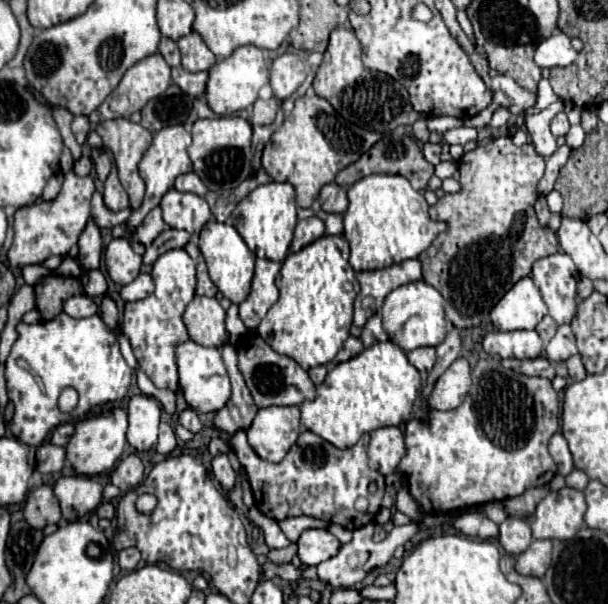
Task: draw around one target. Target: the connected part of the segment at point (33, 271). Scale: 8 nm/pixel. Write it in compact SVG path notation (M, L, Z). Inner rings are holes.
M31 264L22 268L22 277L26 284L34 286L40 278L50 274L50 270L40 266L40 264Z

